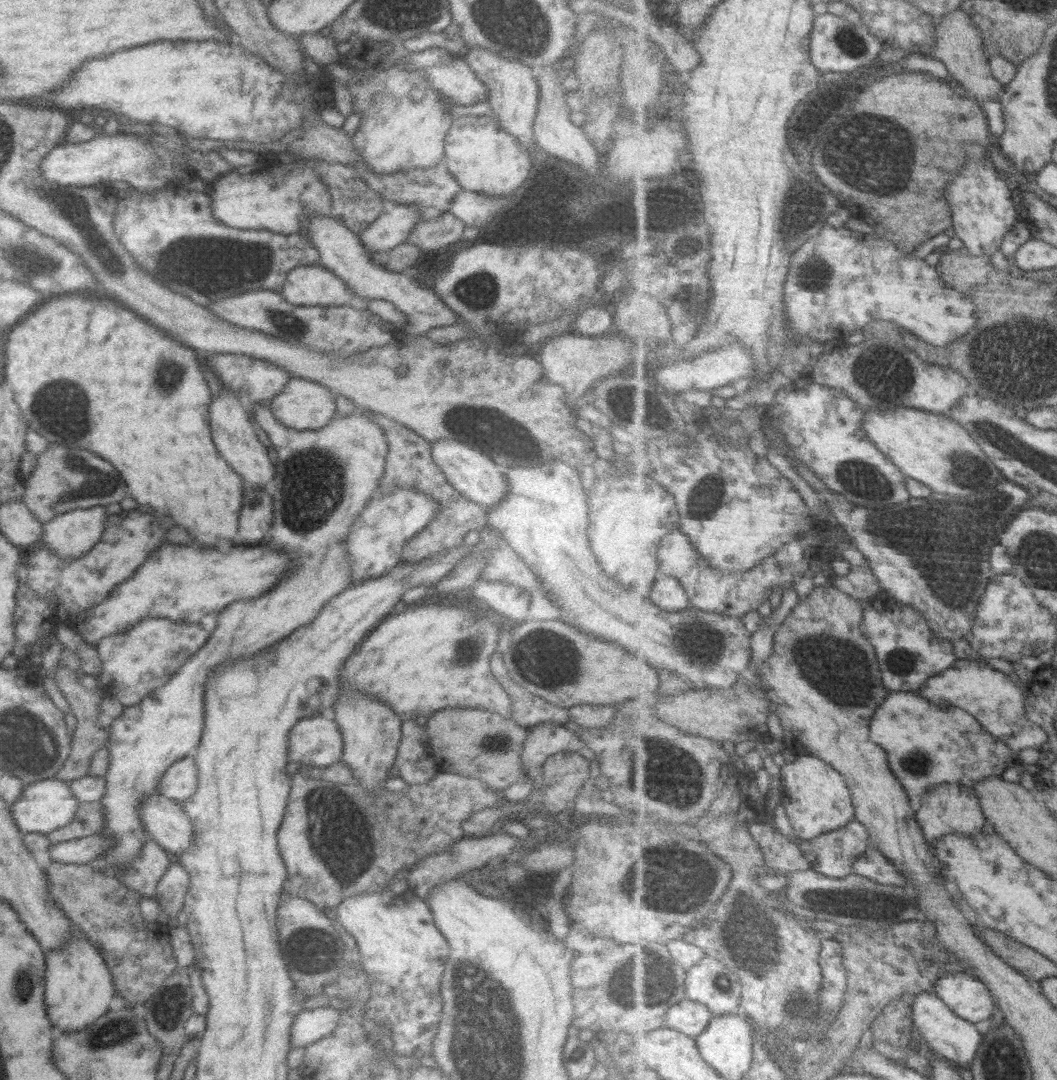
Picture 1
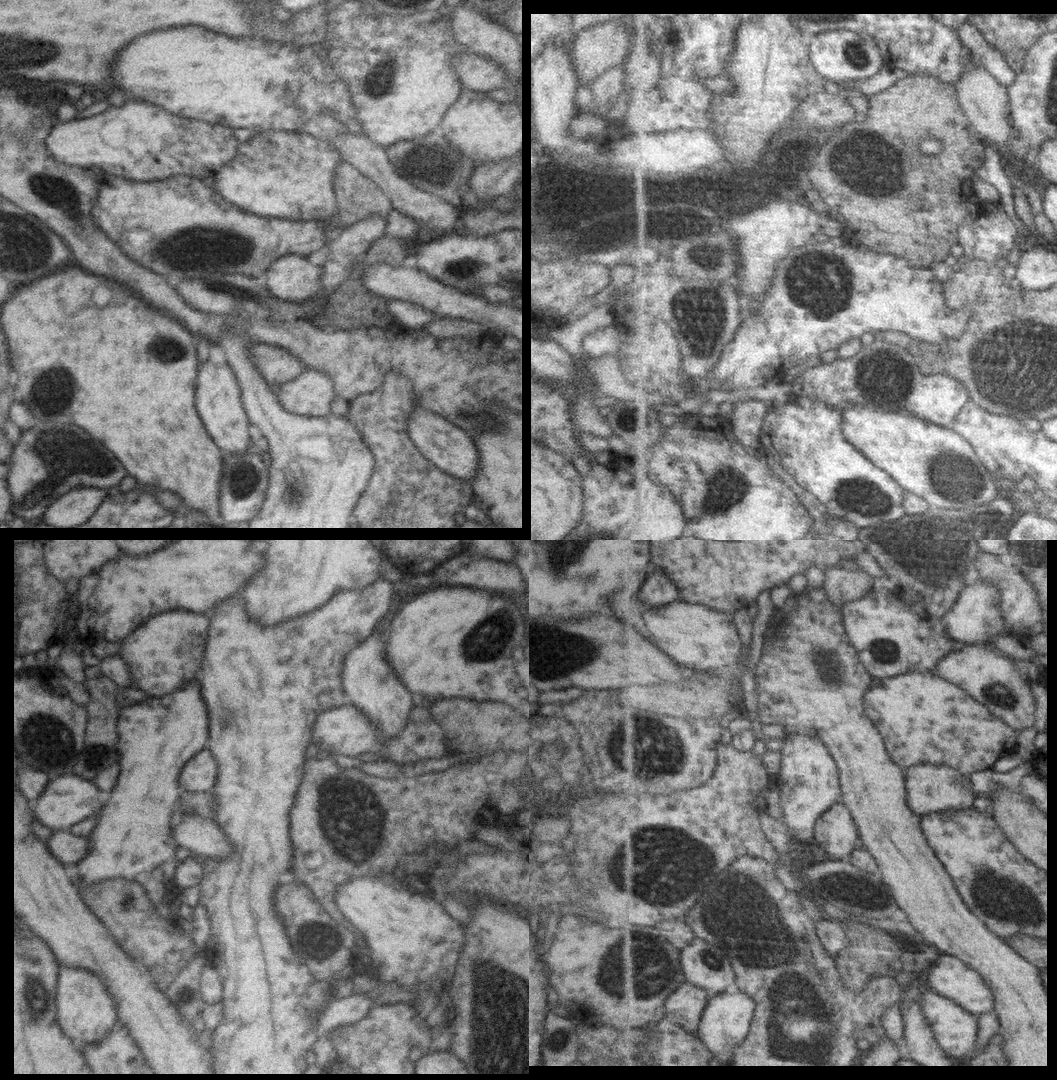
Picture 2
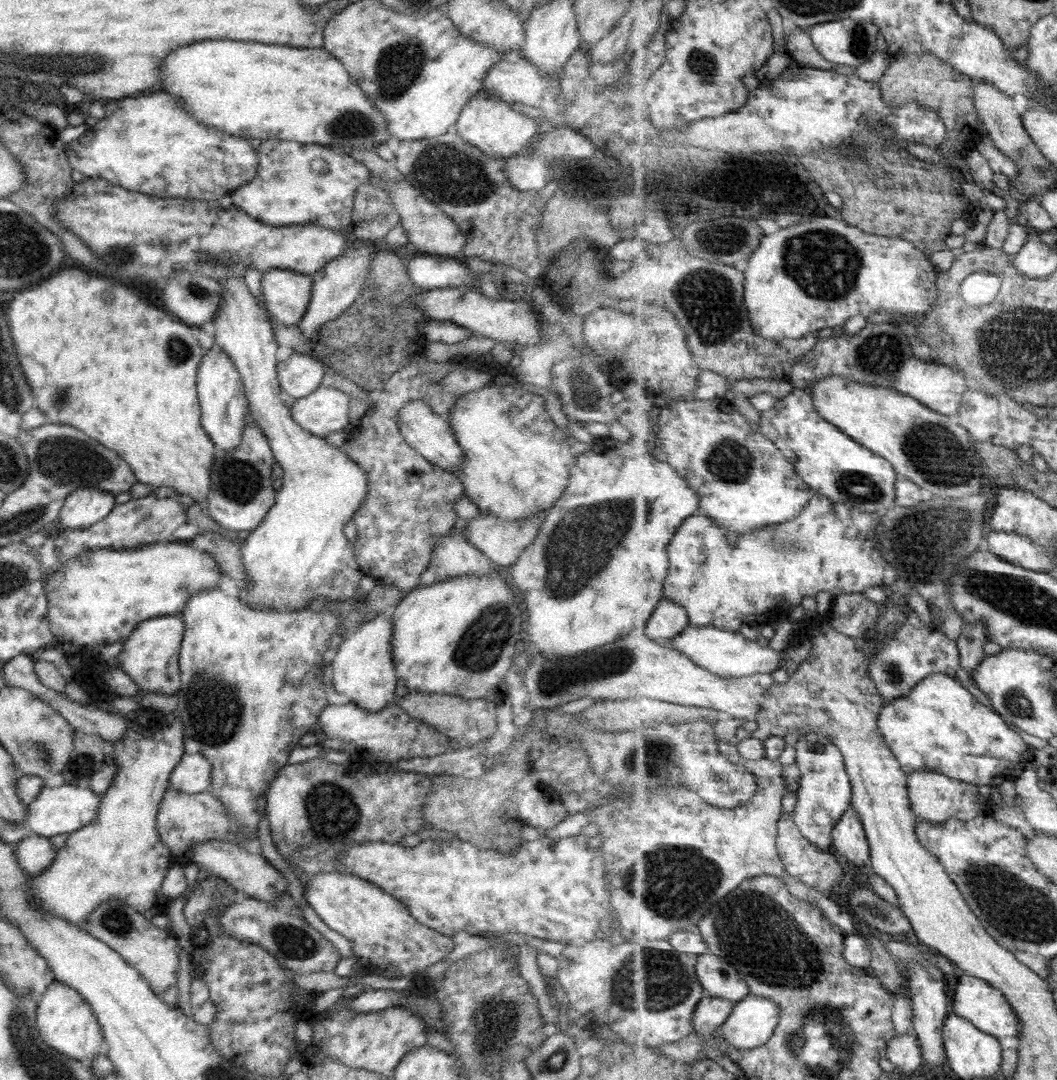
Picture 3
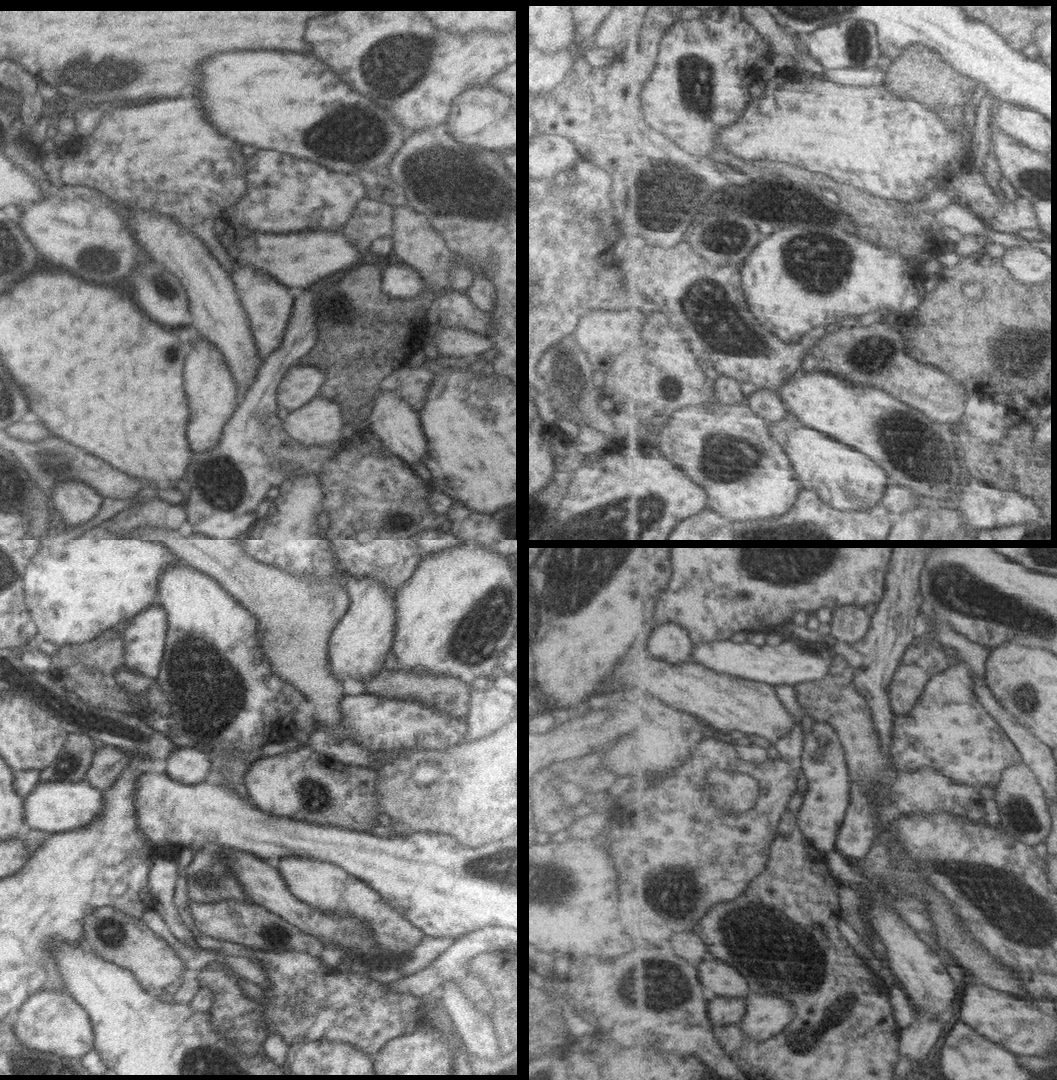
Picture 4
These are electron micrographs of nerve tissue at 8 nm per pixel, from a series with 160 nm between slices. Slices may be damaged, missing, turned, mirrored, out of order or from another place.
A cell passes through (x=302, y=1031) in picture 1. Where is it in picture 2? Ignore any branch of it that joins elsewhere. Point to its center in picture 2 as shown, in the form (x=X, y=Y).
(x=339, y=1012)

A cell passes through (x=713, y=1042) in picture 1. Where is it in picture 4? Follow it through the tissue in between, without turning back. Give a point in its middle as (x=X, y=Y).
(x=767, y=1016)

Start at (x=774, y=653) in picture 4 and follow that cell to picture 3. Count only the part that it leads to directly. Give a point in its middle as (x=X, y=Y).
(x=727, y=654)

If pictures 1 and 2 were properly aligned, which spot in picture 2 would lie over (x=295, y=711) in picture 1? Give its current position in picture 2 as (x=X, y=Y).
(x=309, y=705)

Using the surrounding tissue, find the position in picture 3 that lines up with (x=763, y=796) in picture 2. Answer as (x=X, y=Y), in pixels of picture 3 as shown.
(x=774, y=811)

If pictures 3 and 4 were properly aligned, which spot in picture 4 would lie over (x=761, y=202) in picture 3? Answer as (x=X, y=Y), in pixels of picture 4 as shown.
(x=754, y=207)

